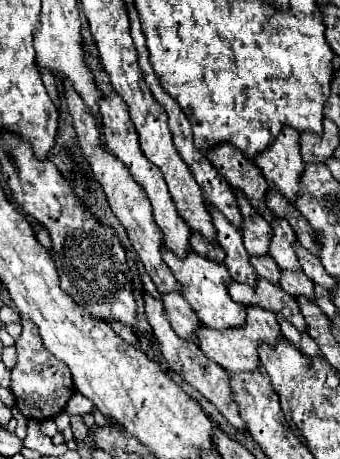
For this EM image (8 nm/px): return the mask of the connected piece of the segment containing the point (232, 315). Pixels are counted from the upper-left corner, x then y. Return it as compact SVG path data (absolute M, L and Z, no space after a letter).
M162 246L162 254L164 254L162 260L166 262L166 266L172 270L178 284L182 286L182 290L180 290L182 296L188 300L188 304L192 304L192 310L196 312L198 320L204 326L214 328L214 330L226 330L226 328L236 328L246 320L246 308L242 304L234 302L226 290L230 276L228 276L228 270L224 268L224 264L198 256L192 250L184 258L178 258L174 252L170 252L168 248Z

